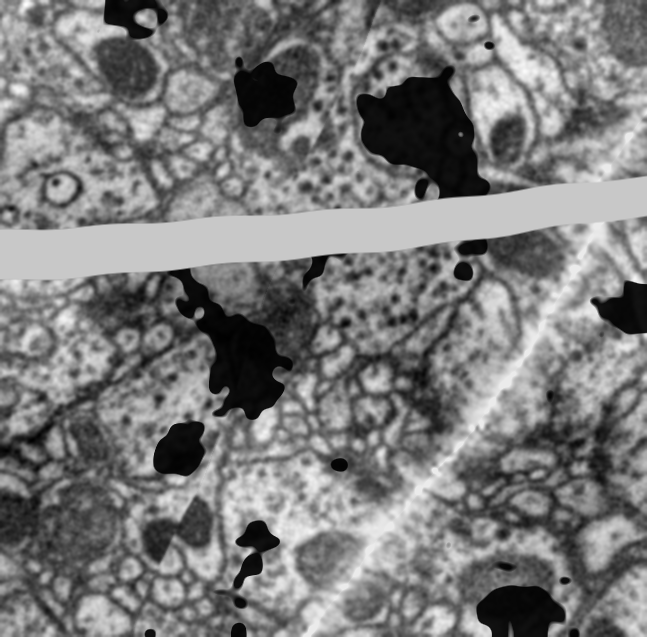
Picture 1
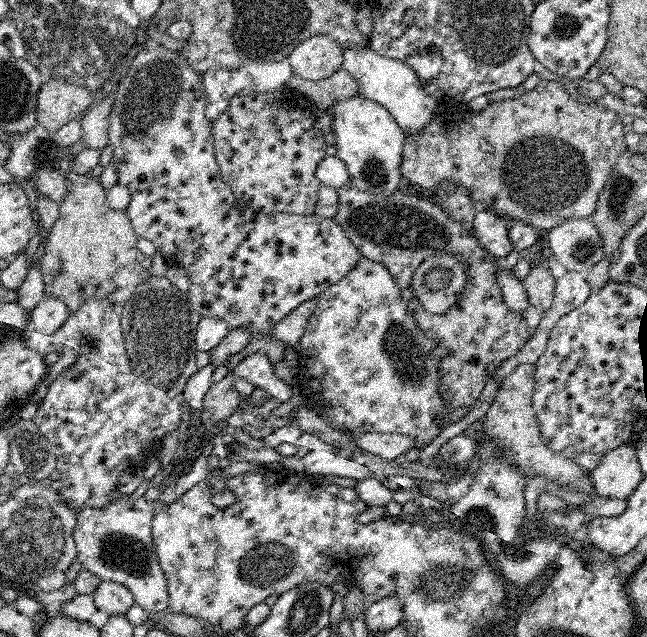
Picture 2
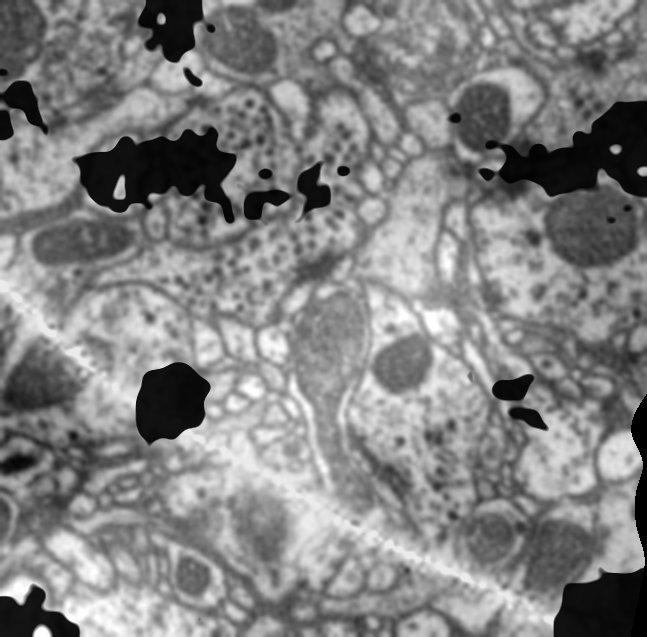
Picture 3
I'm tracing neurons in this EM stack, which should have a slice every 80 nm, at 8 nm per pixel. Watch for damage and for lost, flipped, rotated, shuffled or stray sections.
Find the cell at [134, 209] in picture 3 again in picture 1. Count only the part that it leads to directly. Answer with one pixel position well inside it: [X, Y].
[500, 107]

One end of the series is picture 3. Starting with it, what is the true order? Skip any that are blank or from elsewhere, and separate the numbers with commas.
3, 2, 1

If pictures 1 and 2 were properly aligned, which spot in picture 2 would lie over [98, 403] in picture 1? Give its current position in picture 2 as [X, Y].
[36, 412]

